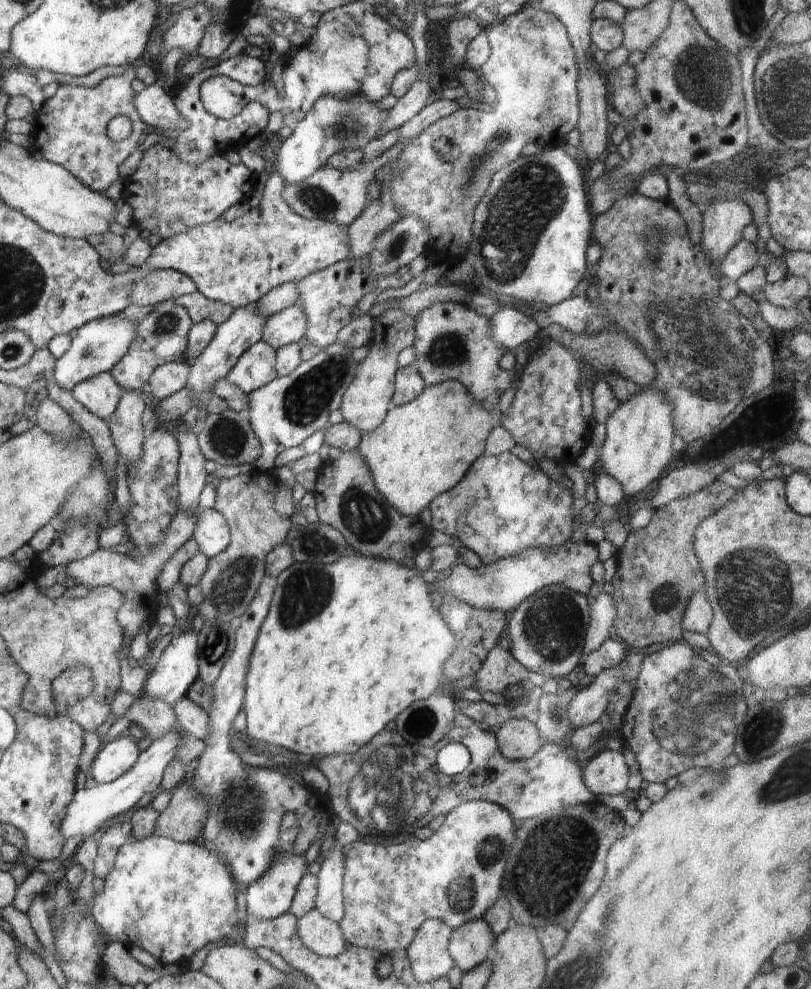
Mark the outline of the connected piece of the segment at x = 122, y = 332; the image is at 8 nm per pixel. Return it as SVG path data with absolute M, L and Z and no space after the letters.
M114 316L88 321L76 332L70 348L56 359L54 371L56 382L63 389L70 391L82 381L112 370L136 340L138 325L136 321Z

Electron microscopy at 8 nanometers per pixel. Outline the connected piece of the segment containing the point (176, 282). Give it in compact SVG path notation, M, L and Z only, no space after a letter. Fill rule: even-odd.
M160 269L135 283L130 295L131 304L154 306L176 300L197 290L196 283L175 270Z

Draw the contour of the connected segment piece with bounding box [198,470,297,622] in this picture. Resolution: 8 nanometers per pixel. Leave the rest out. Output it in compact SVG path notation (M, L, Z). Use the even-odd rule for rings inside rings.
M253 470L250 473L221 479L215 500L214 508L226 519L231 541L220 554L210 557L207 562L207 569L198 584L203 594L198 613L201 614L203 620L237 622L253 601L261 580L264 578L267 554L278 545L284 544L288 531L294 525L290 521L290 516L297 510L292 502L292 489L286 487L272 470L265 472Z

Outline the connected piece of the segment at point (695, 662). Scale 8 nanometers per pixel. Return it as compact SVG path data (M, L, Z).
M676 640L674 643L661 646L660 651L646 656L637 677L637 688L626 712L622 714L624 724L621 732L618 733L621 734L624 743L628 744L629 748L635 752L635 757L641 768L643 780L650 783L664 783L668 778L678 776L678 774L689 768L714 768L714 766L720 768L720 766L724 764L726 756L730 756L734 750L737 725L742 723L750 706L751 699L746 698L742 693L742 686L744 686L744 683L745 680L741 673L740 666L726 661L723 661L720 665L711 665L698 654L695 648L691 647L683 640Z

